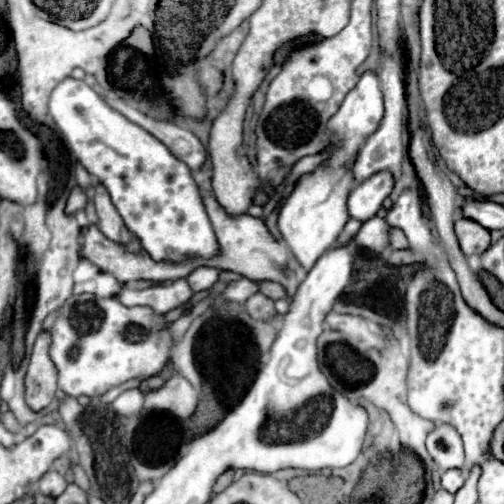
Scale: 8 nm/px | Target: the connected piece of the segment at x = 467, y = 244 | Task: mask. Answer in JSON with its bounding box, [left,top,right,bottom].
[454,218,490,256]

